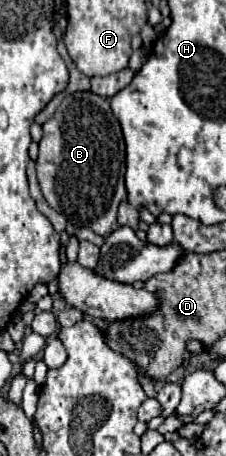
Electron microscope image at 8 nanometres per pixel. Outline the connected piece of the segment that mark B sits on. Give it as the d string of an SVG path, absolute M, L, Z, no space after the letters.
M92 91L68 95L56 109L54 117L44 123L44 137L40 141L40 155L36 161L38 183L48 205L62 213L74 227L88 227L94 233L108 237L116 221L118 205L126 197L124 169L126 169L124 137L118 119L110 111L110 101Z

